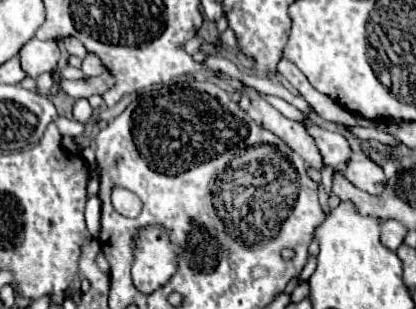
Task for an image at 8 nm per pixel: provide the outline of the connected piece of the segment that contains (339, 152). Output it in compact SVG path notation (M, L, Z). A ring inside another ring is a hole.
M301 122L307 130L307 134L315 140L319 152L323 157L323 170L321 172L321 182L328 195L332 189L332 169L335 166L343 166L347 160L349 160L349 154L351 154L351 148L349 148L349 142L337 134L337 132L329 132L313 122Z

